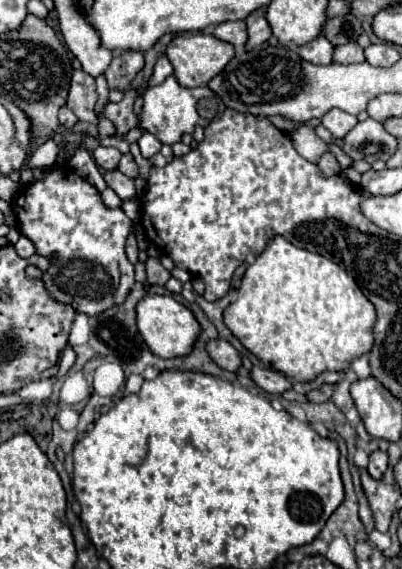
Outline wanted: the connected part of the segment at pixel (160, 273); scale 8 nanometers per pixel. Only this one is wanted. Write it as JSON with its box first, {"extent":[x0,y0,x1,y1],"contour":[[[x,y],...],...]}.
{"extent":[146,258,170,286],"contour":[[[148,258],[146,260],[146,276],[148,276],[148,282],[150,284],[164,286],[166,280],[170,278],[170,272],[160,264],[158,258]]]}

